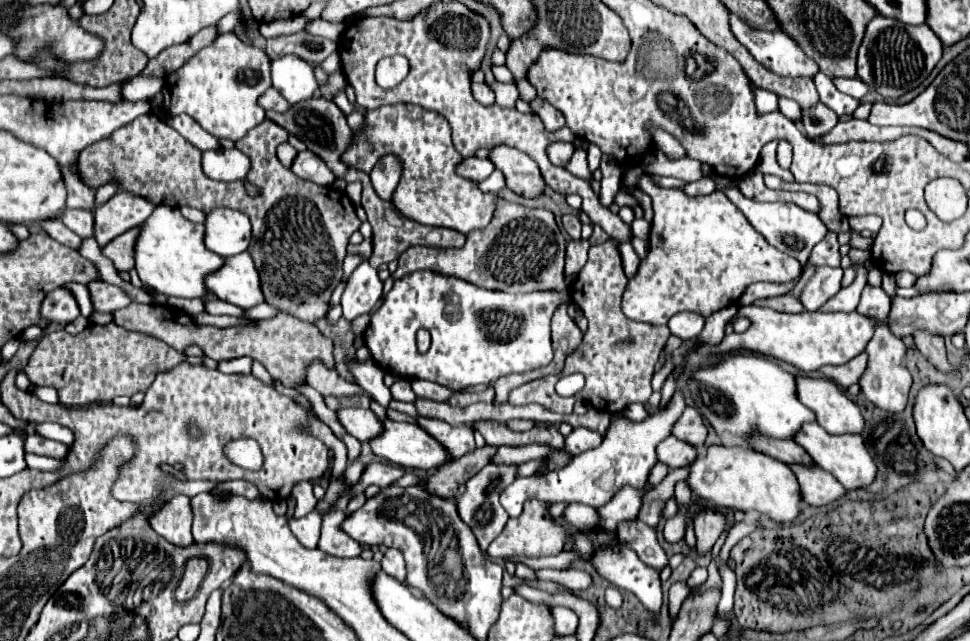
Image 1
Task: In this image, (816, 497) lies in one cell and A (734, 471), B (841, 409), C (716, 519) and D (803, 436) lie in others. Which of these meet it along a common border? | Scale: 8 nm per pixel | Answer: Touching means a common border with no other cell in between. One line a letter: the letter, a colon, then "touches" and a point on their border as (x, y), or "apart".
A: touches (797, 483)
B: apart
C: apart
D: touches (831, 475)

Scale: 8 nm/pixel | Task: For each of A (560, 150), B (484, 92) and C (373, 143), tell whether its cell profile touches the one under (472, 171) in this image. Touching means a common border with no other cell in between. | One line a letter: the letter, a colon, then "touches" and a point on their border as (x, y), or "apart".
A: apart
B: apart
C: touches (462, 175)

